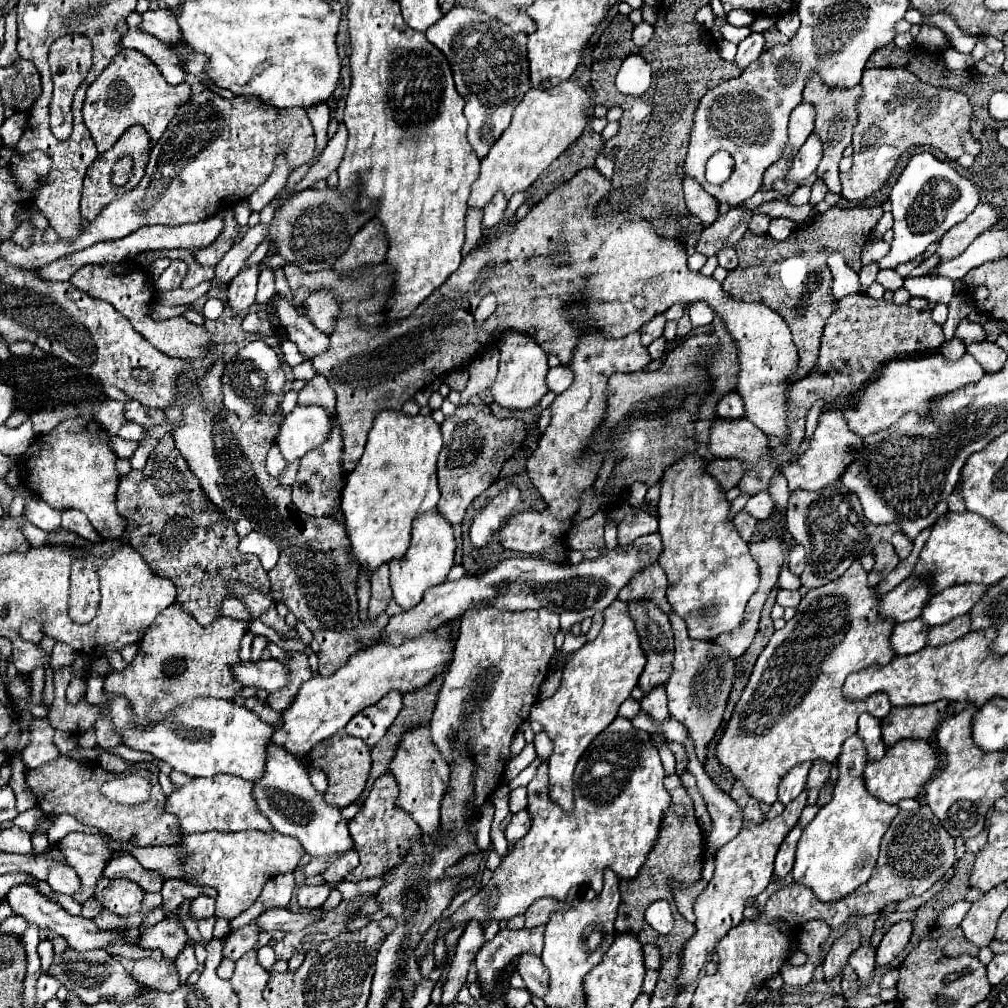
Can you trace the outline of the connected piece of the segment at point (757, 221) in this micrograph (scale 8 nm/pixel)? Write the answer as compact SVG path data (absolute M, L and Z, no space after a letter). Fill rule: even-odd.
M755 215L755 217L751 217L751 219L749 219L749 231L757 233L757 235L767 233L769 221L771 221L771 217L767 217L767 215Z

